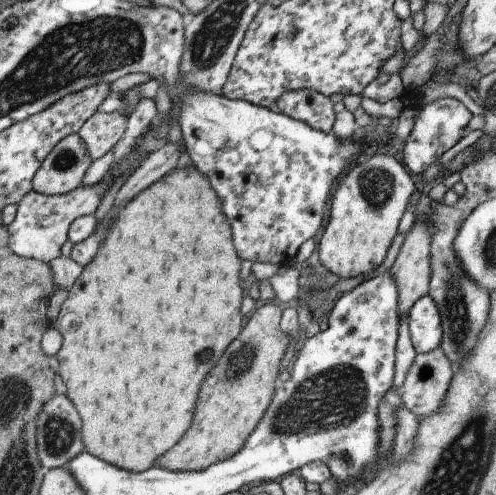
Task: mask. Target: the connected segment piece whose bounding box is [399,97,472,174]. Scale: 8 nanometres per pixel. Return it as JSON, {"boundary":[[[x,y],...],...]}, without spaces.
{"boundary":[[[454,98],[438,99],[425,106],[420,104],[420,108],[406,140],[400,144],[403,149],[399,152],[405,168],[413,174],[421,174],[427,167],[437,162],[443,152],[459,142],[464,136],[465,126],[472,117],[467,108]]]}

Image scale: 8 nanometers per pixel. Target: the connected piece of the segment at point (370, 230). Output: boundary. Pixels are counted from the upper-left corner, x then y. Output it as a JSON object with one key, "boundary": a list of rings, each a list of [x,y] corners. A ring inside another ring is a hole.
{"boundary":[[[382,148],[372,157],[358,160],[330,193],[329,222],[317,244],[319,262],[338,278],[371,274],[383,262],[414,190],[407,170],[389,155],[389,150]]]}

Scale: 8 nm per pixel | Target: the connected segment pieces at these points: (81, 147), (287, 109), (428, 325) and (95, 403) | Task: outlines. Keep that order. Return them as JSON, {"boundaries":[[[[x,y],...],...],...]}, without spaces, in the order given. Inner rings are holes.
{"boundaries":[[[[77,133],[63,137],[41,161],[32,189],[44,195],[62,195],[79,186],[93,159]]],[[[305,90],[289,91],[282,94],[273,106],[273,110],[291,118],[302,120],[313,128],[328,133],[332,130],[334,116],[333,103],[329,97]]],[[[425,293],[420,296],[408,313],[408,330],[416,354],[437,348],[442,337],[441,319],[431,295]]],[[[183,166],[175,168],[167,176],[159,178],[153,182],[149,188],[139,192],[133,200],[123,206],[119,216],[115,218],[113,226],[103,238],[103,244],[99,244],[93,260],[83,268],[71,286],[65,300],[62,302],[56,323],[53,327],[58,330],[63,338],[61,348],[55,354],[59,360],[59,376],[65,382],[67,388],[67,398],[73,402],[79,418],[81,418],[81,436],[85,450],[121,470],[129,472],[141,472],[147,470],[154,464],[153,460],[161,456],[165,450],[169,450],[175,444],[183,433],[187,430],[191,422],[193,404],[197,398],[199,384],[203,376],[215,366],[215,360],[223,354],[227,344],[233,340],[242,329],[243,312],[241,311],[241,282],[239,282],[239,258],[233,250],[231,242],[231,228],[227,224],[227,218],[221,214],[220,198],[213,188],[209,186],[204,174],[201,174],[195,166]]]]}

